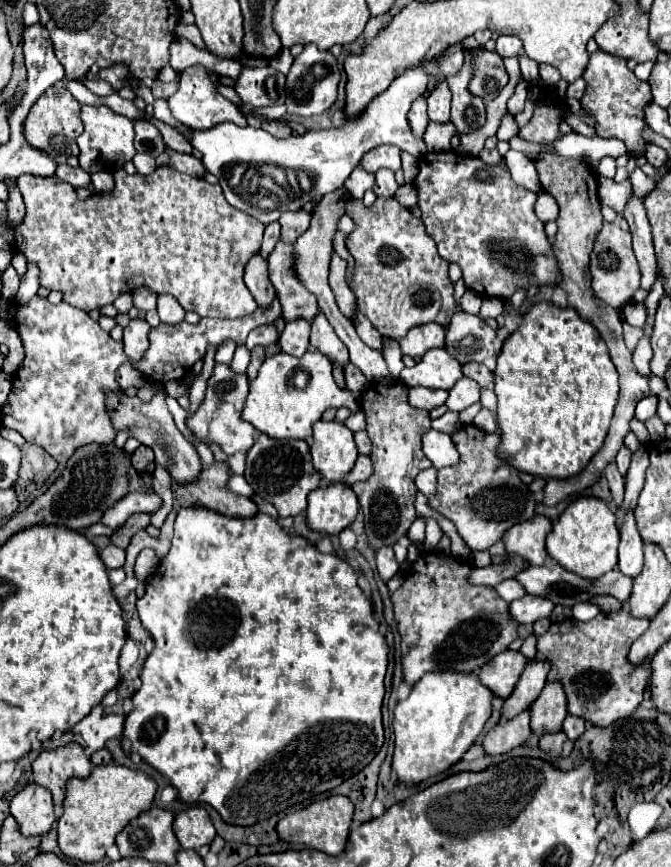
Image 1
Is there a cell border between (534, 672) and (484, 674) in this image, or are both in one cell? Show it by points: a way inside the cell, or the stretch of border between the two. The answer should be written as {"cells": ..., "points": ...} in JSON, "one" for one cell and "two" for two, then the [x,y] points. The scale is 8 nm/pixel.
{"cells":"two","points":[[505,699],[513,692],[529,661]]}

